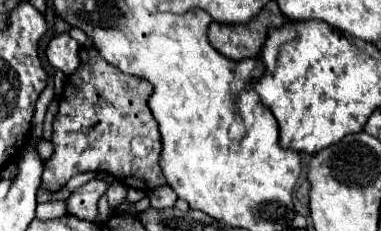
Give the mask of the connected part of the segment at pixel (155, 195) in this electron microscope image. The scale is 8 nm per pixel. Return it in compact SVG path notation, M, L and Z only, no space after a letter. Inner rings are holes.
M162 185L162 187L158 187L158 189L152 191L150 199L152 199L152 205L154 207L168 209L168 207L174 207L174 203L176 203L178 197L176 197L176 193L168 185Z

